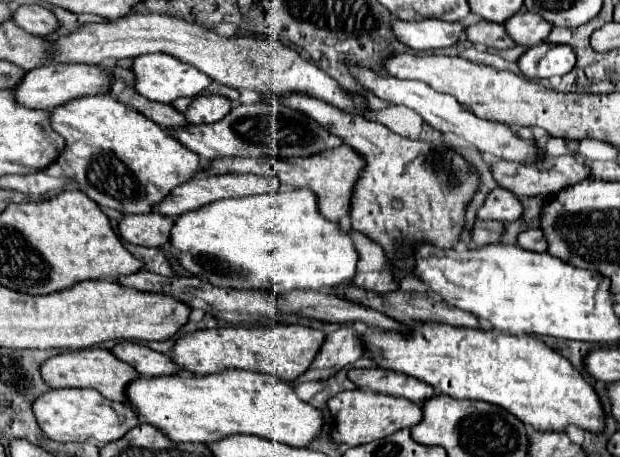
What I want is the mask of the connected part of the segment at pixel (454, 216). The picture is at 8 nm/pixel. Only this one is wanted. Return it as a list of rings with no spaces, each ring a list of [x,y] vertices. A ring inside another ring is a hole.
[[[288,92],[282,98],[264,94],[260,96],[260,102],[282,104],[306,114],[330,134],[340,136],[344,144],[364,158],[364,168],[352,192],[350,218],[354,230],[378,242],[388,258],[394,258],[396,238],[406,242],[426,240],[436,246],[456,244],[464,224],[466,204],[478,188],[476,176],[470,174],[470,168],[456,152],[444,146],[432,146],[424,140],[398,136],[382,124],[370,122],[360,114],[342,112],[340,108],[304,92]]]

